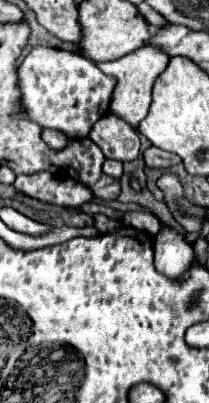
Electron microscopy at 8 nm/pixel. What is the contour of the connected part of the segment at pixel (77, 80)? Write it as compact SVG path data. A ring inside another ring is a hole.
M34 48L22 66L18 68L20 74L20 88L22 88L22 104L32 120L36 120L44 128L54 128L66 132L70 138L88 138L96 120L110 112L110 98L115 85L112 85L112 76L104 74L96 68L96 64L80 54L60 50L60 48Z

